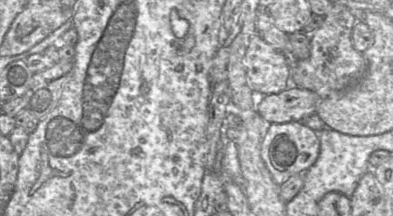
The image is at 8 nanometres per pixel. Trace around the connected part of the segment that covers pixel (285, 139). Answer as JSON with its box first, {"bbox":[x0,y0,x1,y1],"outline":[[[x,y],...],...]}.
{"bbox":[261,122,319,185],"outline":[[[303,122],[268,124],[261,141],[261,158],[278,185],[295,174],[304,174],[316,162],[319,153],[318,133]]]}

